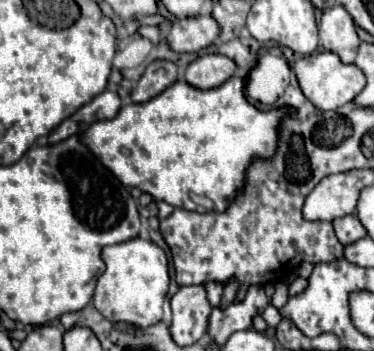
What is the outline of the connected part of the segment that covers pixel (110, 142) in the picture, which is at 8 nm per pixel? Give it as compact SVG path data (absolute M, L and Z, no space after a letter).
M230 78L218 88L198 90L184 80L174 82L162 94L154 96L144 104L128 104L122 106L118 116L112 120L100 120L90 124L84 132L80 132L80 140L88 144L88 150L108 168L124 186L140 188L150 194L154 200L164 200L170 206L208 212L202 206L196 206L190 200L190 192L206 196L212 200L212 212L224 212L228 204L234 200L236 192L244 184L244 172L252 158L268 158L276 152L278 140L278 124L282 122L288 108L262 112L254 108L244 96L244 80Z

